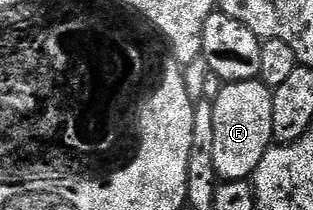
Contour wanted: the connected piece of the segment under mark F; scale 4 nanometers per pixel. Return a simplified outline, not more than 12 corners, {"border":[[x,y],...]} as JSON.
{"border":[[225,82],[214,108],[217,179],[248,180],[274,142],[273,87]]}

